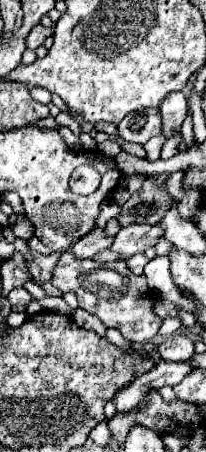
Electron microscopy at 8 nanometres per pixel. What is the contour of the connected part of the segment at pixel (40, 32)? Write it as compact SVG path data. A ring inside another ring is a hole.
M39 23L39 25L35 25L35 27L29 31L29 35L27 35L27 47L35 51L39 45L43 45L43 43L45 43L45 39L47 39L51 33L53 33L53 29L43 27L41 23Z

